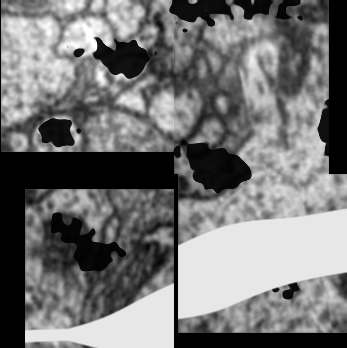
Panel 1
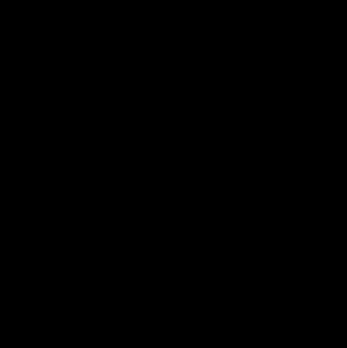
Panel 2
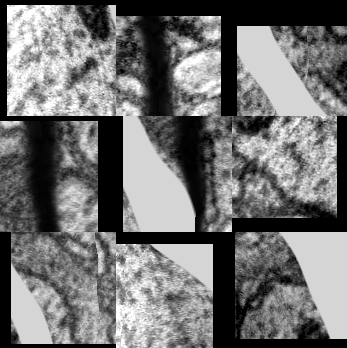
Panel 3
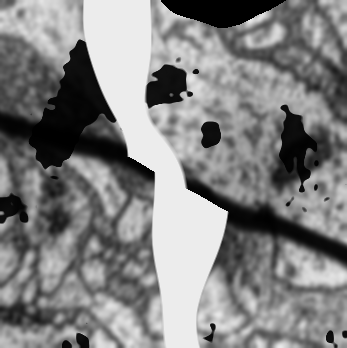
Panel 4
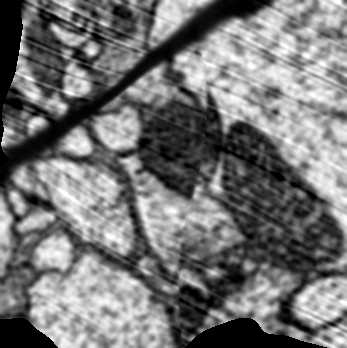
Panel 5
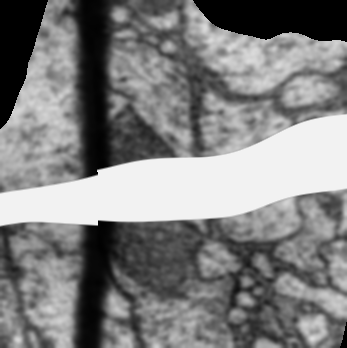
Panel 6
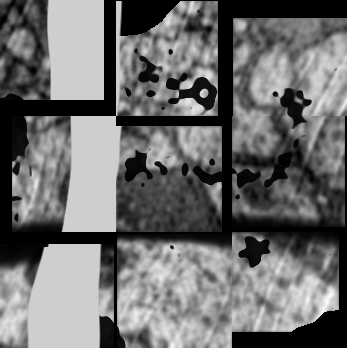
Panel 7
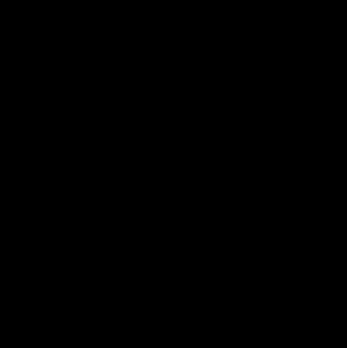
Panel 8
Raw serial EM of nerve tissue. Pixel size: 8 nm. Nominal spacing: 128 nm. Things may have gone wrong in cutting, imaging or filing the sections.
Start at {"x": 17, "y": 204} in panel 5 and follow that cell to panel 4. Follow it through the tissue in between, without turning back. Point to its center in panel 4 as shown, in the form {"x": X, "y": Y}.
{"x": 30, "y": 294}

